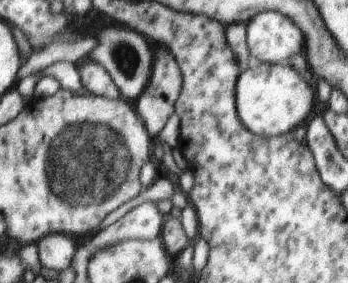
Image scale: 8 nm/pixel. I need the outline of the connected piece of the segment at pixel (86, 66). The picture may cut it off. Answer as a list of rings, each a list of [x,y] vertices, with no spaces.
[[[83,56],[75,61],[74,66],[77,68],[83,88],[90,94],[110,100],[116,100],[121,96],[111,76],[100,64],[86,60],[86,56]]]

